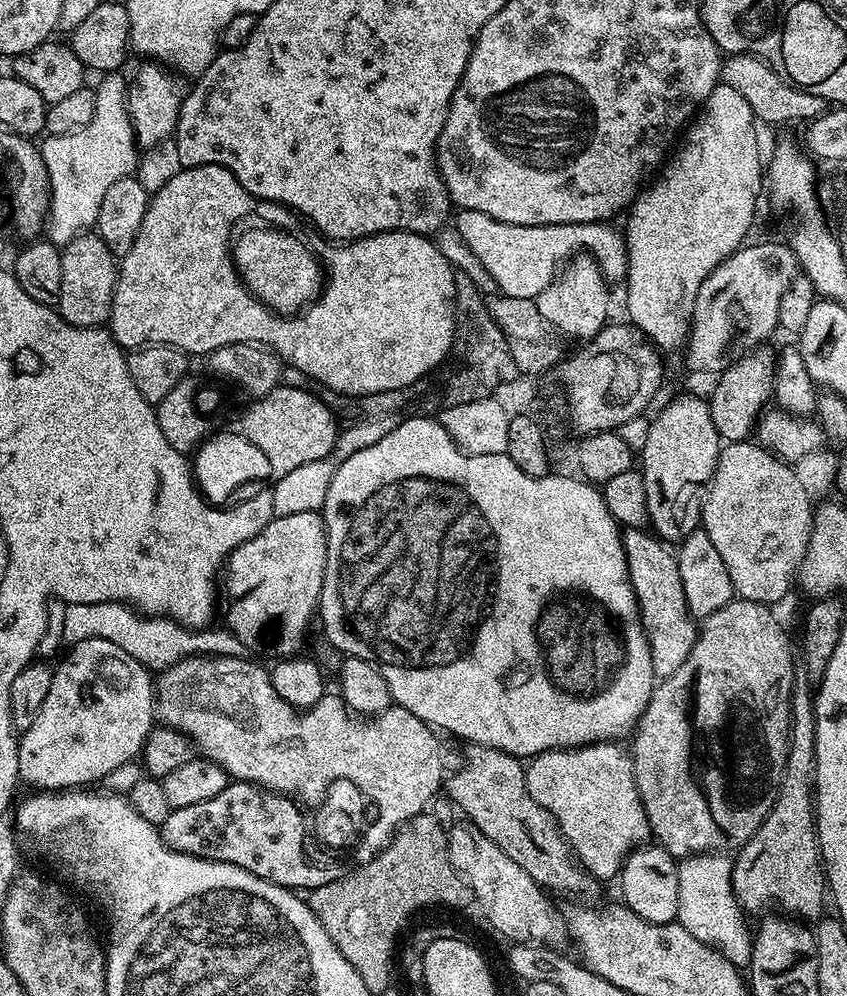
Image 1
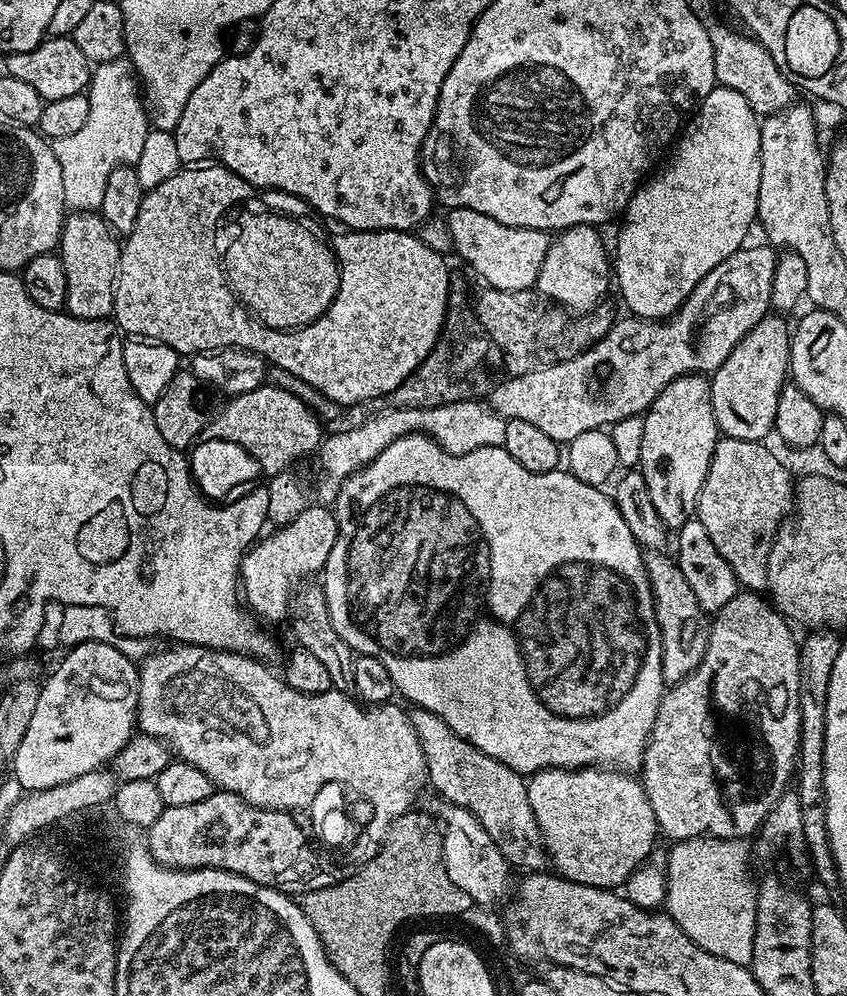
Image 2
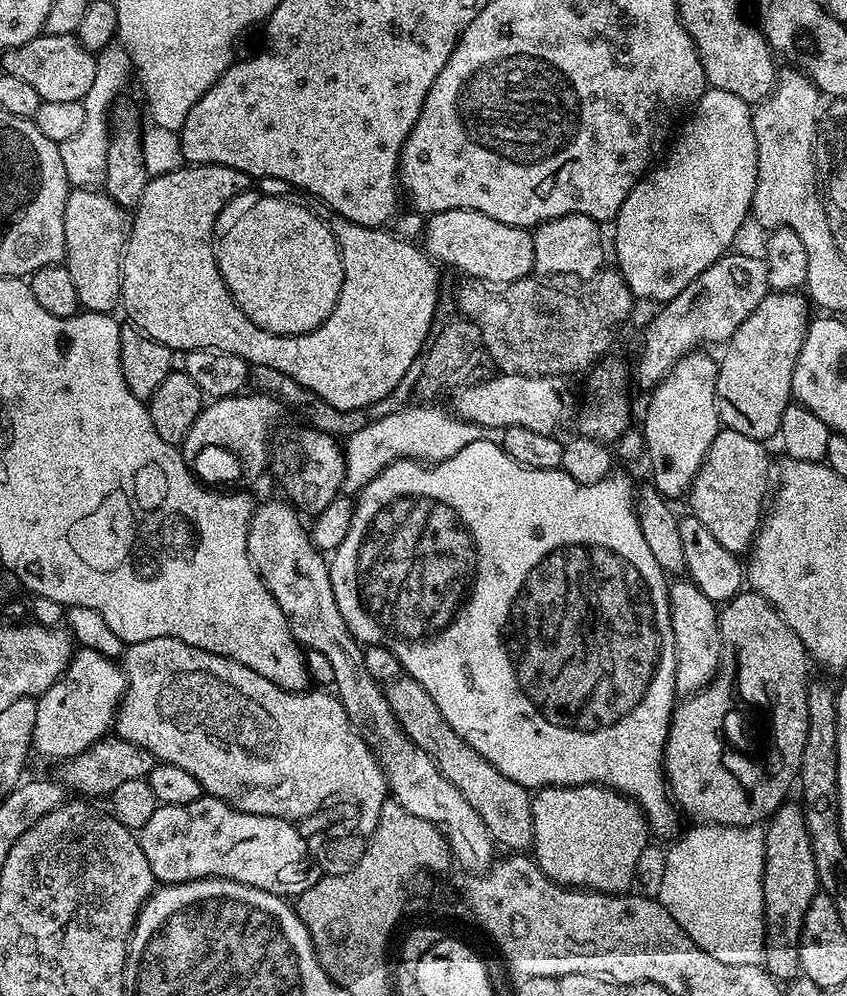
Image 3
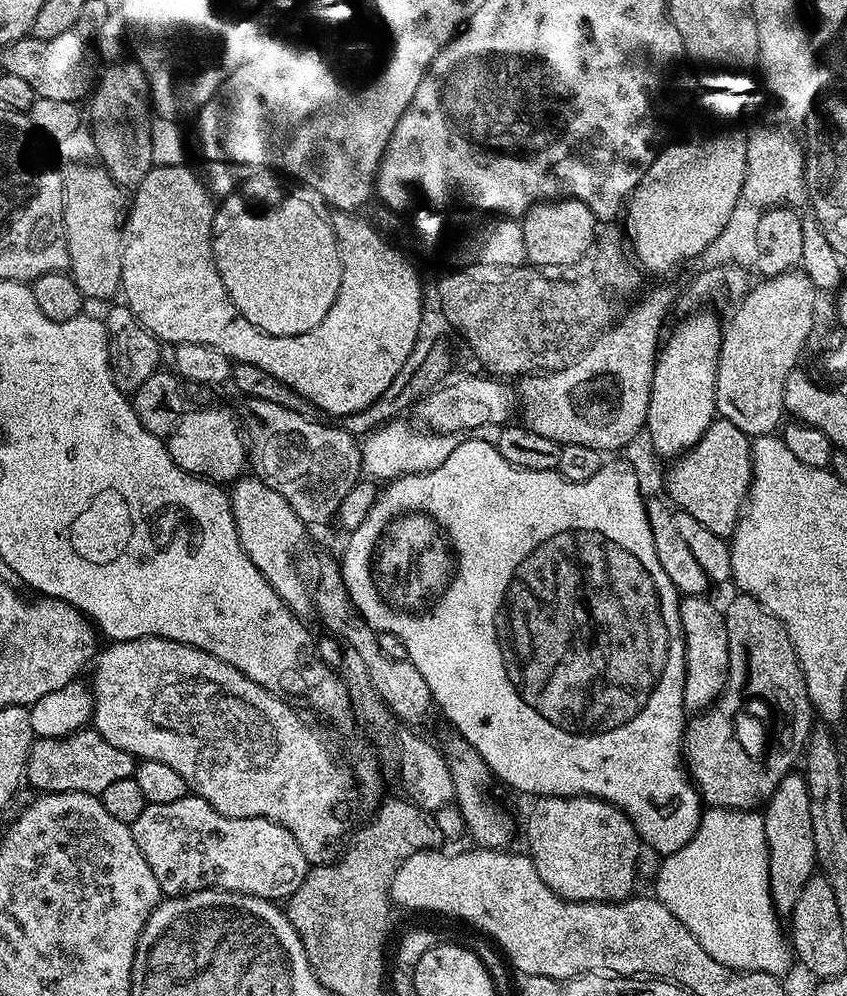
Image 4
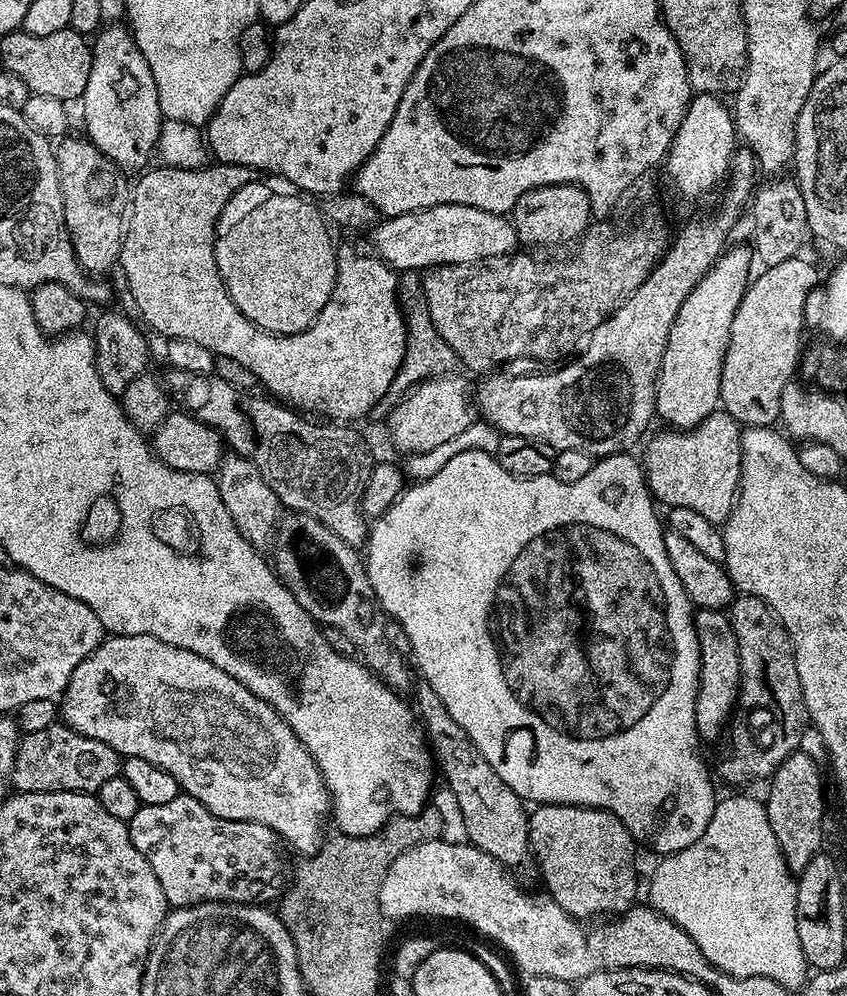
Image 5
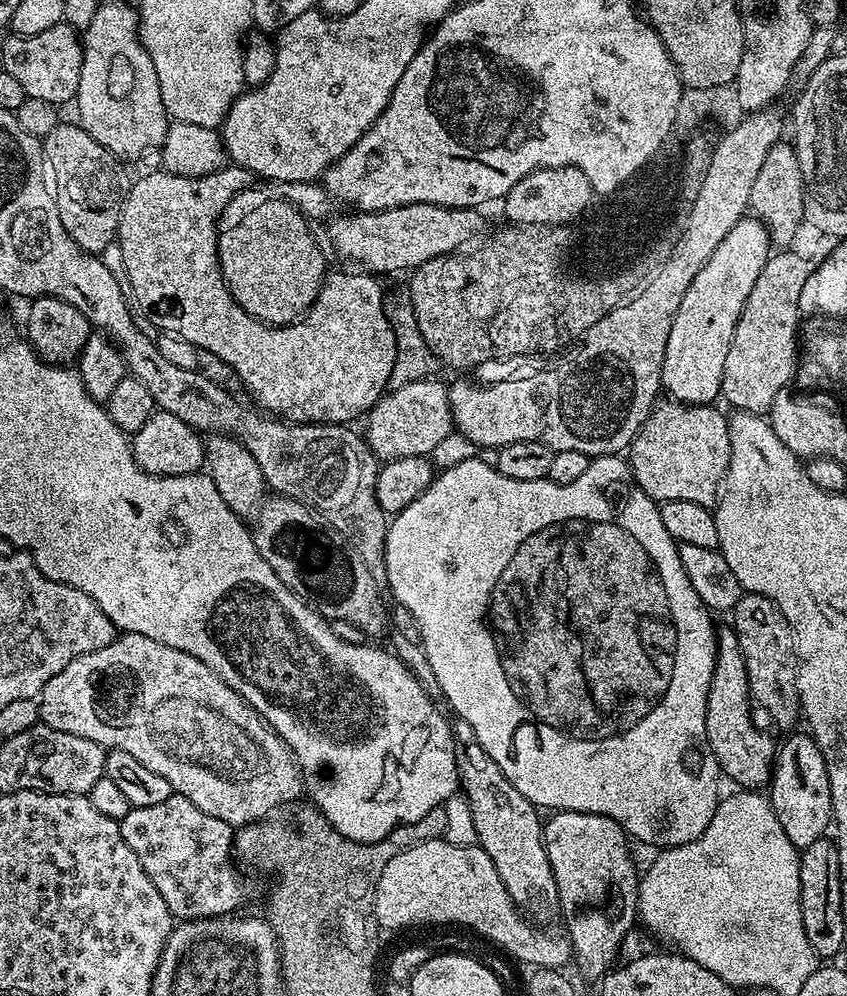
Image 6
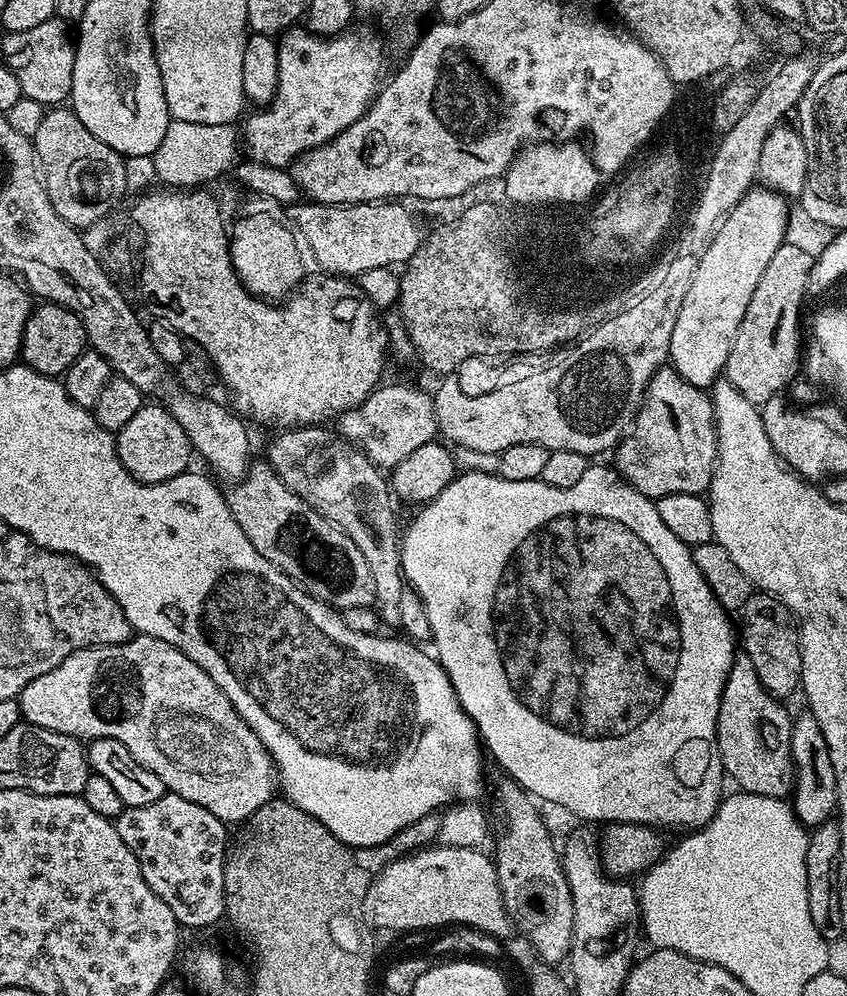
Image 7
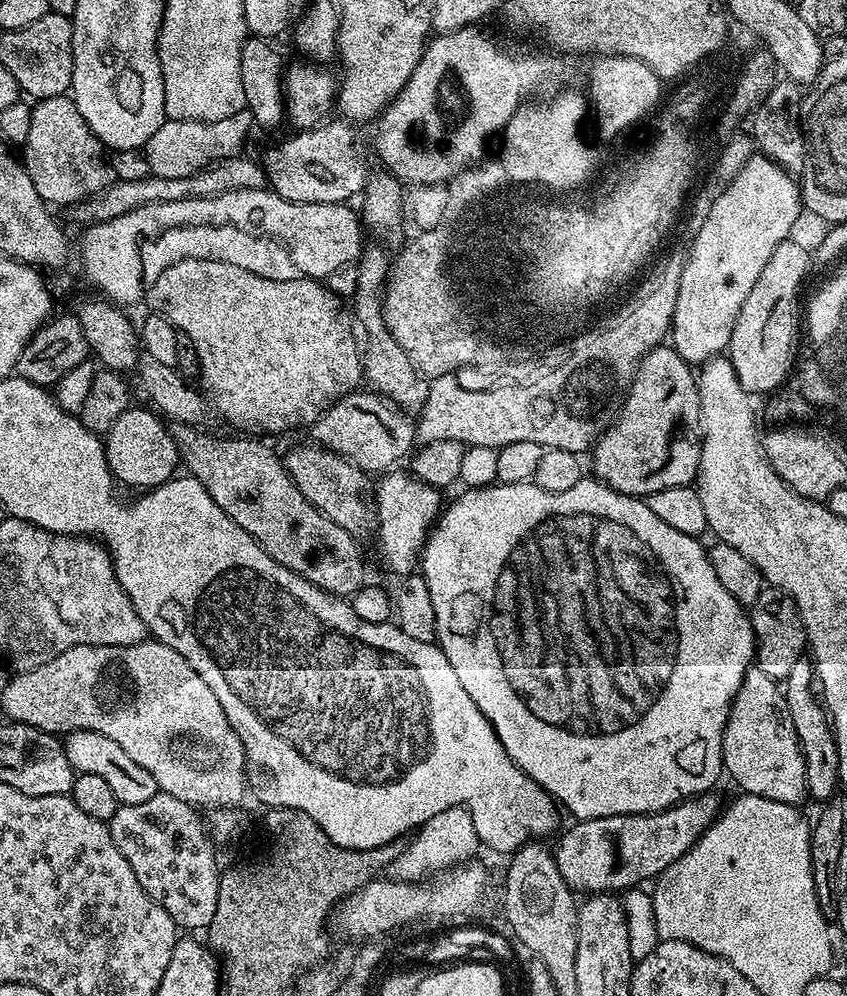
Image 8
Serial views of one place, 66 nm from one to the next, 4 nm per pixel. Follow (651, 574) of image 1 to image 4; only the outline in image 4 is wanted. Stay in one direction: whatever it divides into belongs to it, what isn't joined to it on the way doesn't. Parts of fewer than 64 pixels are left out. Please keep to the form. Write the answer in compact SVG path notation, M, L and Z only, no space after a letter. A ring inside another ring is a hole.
M707 595L686 596L680 601L680 621L684 635L684 706L689 713L700 714L719 700L728 682L728 639L723 611L708 601Z

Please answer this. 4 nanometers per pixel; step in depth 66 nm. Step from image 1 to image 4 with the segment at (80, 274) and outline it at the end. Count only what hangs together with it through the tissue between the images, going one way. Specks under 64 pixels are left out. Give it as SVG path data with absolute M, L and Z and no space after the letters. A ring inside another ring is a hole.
M96 162L69 163L63 169L62 214L68 247L68 268L78 290L89 300L108 300L121 291L124 226L128 219L129 201L125 189L119 188L110 174Z

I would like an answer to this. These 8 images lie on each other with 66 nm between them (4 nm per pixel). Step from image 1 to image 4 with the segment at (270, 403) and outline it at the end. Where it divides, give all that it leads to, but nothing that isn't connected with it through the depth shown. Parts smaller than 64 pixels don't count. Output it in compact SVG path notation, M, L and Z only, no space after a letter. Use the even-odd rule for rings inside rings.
M196 408L185 411L184 417L174 426L174 430L166 437L166 447L170 458L182 470L191 476L202 476L213 482L232 482L245 471L246 468L246 437L242 431L241 421L228 408Z

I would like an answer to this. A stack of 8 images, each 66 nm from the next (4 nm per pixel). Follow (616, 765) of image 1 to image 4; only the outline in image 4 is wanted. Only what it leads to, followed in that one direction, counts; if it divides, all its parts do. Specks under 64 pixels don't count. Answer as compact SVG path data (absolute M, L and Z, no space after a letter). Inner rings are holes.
M542 796L531 803L526 852L532 857L538 878L542 878L542 882L546 882L554 894L564 900L593 900L599 904L627 900L633 895L642 841L622 809L593 796Z

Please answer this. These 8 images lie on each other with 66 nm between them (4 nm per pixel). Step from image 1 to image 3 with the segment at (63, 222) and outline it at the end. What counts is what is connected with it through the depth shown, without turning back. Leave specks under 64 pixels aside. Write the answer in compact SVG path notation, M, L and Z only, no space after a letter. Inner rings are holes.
M118 42L108 44L100 52L95 53L95 58L93 85L90 86L90 90L81 100L85 111L85 121L82 122L81 129L73 137L60 144L59 148L67 178L73 187L95 187L103 181L110 135L110 120L108 115L106 116L106 112L134 76L130 56L126 54Z

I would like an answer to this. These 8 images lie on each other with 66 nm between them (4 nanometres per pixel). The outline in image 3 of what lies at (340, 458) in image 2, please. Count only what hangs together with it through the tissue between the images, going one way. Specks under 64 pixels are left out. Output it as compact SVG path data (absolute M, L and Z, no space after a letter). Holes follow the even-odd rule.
M421 405L407 408L404 411L396 411L385 418L376 419L362 430L348 436L344 442L345 449L345 471L343 493L348 496L358 494L361 489L370 483L388 464L392 464L396 459L414 459L418 462L430 464L440 463L453 457L459 450L471 444L471 442L485 439L486 430L476 423L468 421L460 422L458 416L451 411L444 411L440 406Z

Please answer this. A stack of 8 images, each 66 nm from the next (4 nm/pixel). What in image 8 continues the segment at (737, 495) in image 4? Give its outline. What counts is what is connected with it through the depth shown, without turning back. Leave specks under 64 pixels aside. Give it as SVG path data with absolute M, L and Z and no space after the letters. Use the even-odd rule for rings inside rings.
M671 346L651 348L650 351L640 359L640 364L636 368L636 376L633 378L632 384L628 387L628 394L624 397L623 404L620 405L616 419L608 425L608 429L596 439L595 444L593 444L590 449L592 468L596 471L593 472L595 479L602 481L606 486L610 486L622 494L637 498L646 498L658 490L670 490L670 486L689 486L695 481L697 474L700 472L700 442L702 439L701 433L698 431L700 427L700 385L693 365L687 364L687 362L676 353L675 348Z

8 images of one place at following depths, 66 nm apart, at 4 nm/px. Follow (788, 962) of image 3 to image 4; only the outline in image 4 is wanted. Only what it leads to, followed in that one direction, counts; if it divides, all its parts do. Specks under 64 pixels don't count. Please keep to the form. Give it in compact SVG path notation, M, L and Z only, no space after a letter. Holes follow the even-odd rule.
M793 770L782 777L774 794L767 804L763 805L764 829L768 843L768 877L772 891L772 903L775 904L777 913L790 914L794 904L802 894L802 888L817 871L816 855L814 854L814 829L810 823L810 790L806 790L806 782L799 771Z

